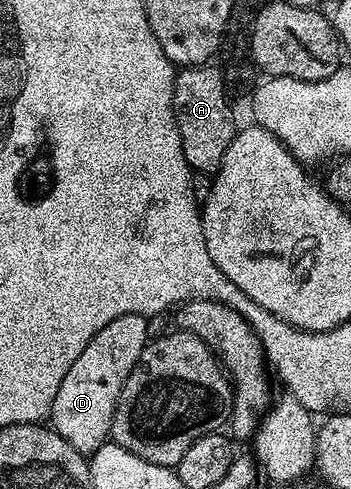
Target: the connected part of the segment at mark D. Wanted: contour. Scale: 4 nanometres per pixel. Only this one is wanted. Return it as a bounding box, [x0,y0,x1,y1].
[50,314,150,456]

